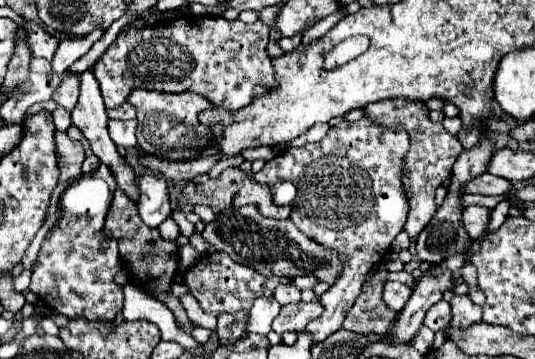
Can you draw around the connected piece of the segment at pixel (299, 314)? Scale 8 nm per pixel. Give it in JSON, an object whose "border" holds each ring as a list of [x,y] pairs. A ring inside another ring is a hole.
{"border":[[[314,297],[310,303],[298,301],[298,303],[290,303],[284,305],[280,315],[274,319],[274,329],[278,331],[300,331],[306,327],[308,321],[320,317],[320,311],[324,311],[324,307],[320,305],[320,299]],[[288,309],[288,313],[286,313]]]}

